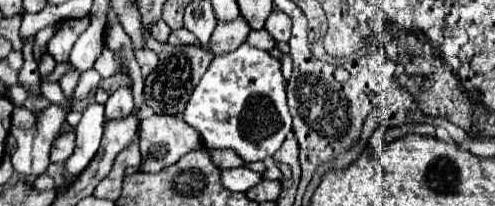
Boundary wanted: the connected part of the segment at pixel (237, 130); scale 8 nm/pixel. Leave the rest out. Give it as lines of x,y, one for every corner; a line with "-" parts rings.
248,42
234,52
216,56
194,88
184,110
184,120
196,128
206,148
232,148
244,162
272,156
292,130
292,116
286,106
286,82
278,58

